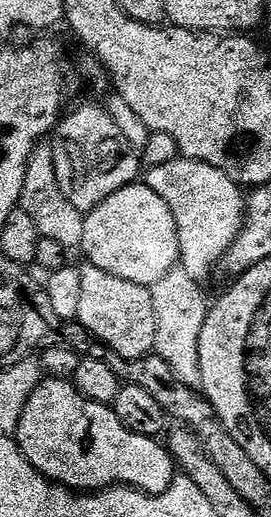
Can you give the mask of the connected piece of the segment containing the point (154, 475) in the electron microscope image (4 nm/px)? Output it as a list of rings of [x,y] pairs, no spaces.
[[[47,378],[37,385],[17,429],[17,443],[29,463],[48,480],[72,490],[123,485],[160,496],[177,479],[177,465],[159,442],[126,428],[114,407],[84,396],[67,378]]]

